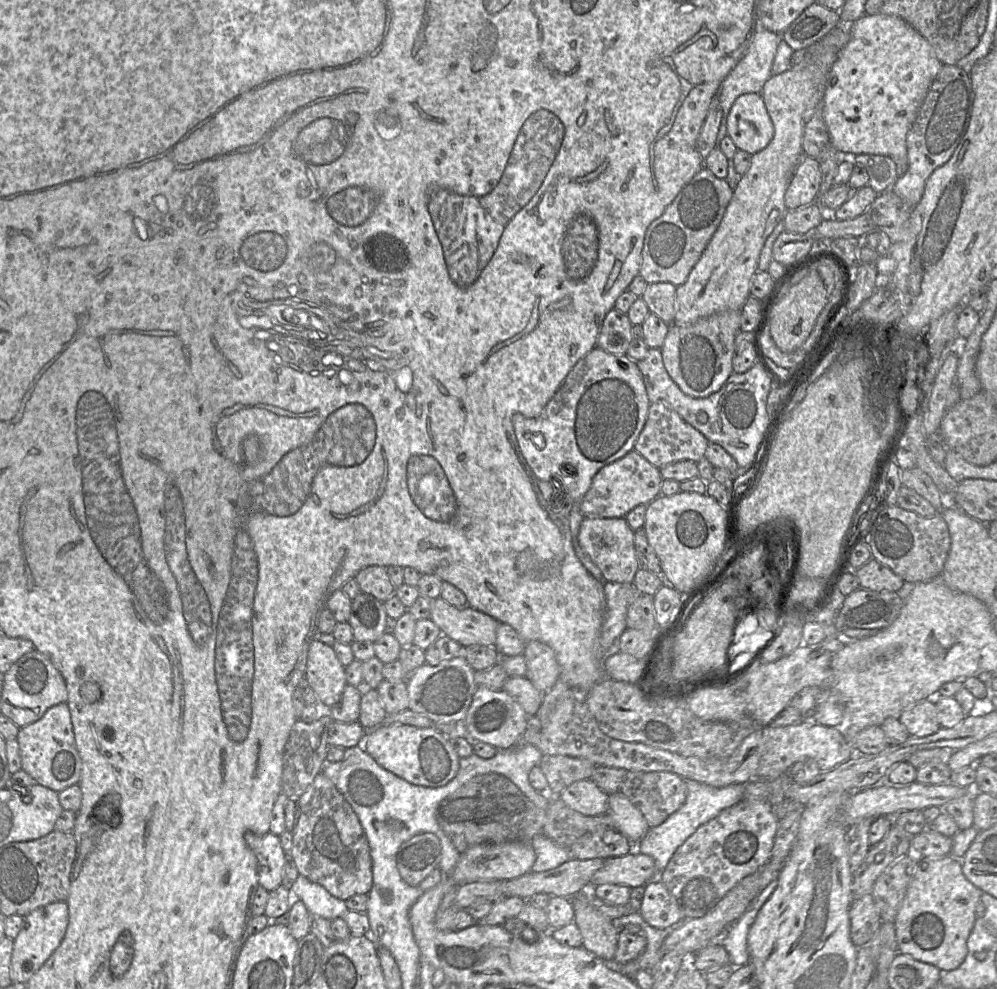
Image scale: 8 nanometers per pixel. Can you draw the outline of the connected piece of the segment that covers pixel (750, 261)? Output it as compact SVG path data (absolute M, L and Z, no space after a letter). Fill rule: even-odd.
M840 21L832 30L829 34L827 34L824 38L822 38L820 41L816 42L815 44L811 45L810 47L806 48L807 53L805 56L805 60L802 63L799 63L798 65L792 65L789 70L786 70L783 73L780 73L778 75L772 75L768 81L764 84L764 87L762 89L761 95L763 97L763 100L765 102L766 108L768 110L768 113L772 119L773 125L774 125L774 136L771 142L768 144L766 148L761 150L760 152L757 152L756 154L752 154L752 159L751 159L751 165L747 172L741 176L741 180L739 181L738 185L736 188L733 190L733 195L731 198L730 203L728 204L726 211L724 213L724 216L715 231L714 235L712 236L710 242L706 246L706 249L704 250L701 258L699 261L696 263L696 265L693 267L691 270L688 278L686 281L681 284L680 286L677 286L676 289L676 313L675 313L675 318L673 321L673 324L668 324L668 325L690 325L697 320L701 318L705 318L708 316L711 316L716 313L722 313L728 310L741 310L743 307L744 303L746 302L747 298L751 295L750 294L750 287L751 287L751 281L754 276L754 274L758 271L757 266L758 266L758 261L759 261L759 256L761 253L761 250L764 246L764 243L768 236L772 233L776 225L780 221L784 221L785 214L787 213L788 209L785 206L785 192L787 190L787 187L789 185L790 179L796 169L796 166L800 162L800 160L803 157L809 157L805 156L803 153L803 132L804 132L804 127L805 124L811 119L813 114L815 113L816 109L818 106L820 106L823 97L824 97L824 92L826 88L826 81L828 78L828 74L832 68L832 65L838 58L839 52L843 49L843 47L848 43L848 41L851 38L851 30L853 27L852 21L849 22L844 22Z

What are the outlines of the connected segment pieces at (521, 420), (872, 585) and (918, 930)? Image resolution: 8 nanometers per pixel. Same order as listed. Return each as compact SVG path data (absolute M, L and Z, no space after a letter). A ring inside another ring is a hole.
M596 346L575 364L540 415L527 418L515 413L512 423L520 451L535 476L541 481L552 482L554 487L559 486L578 505L600 469L634 450L649 406L637 363L626 354L616 355Z
M873 558L857 569L855 576L861 588L876 592L895 592L904 584L904 581L891 569Z
M952 855L943 858L920 857L908 885L904 900L894 921L898 951L916 960L933 964L941 971L957 968L967 955L967 939L975 922L974 906L981 891L963 874L961 859Z

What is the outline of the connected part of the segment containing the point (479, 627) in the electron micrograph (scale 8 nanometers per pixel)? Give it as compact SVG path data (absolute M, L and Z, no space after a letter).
M441 597L432 601L430 619L462 647L471 645L495 646L500 622L470 606L458 608Z

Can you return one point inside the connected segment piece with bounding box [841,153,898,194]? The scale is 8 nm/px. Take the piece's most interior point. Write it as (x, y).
(882, 170)

